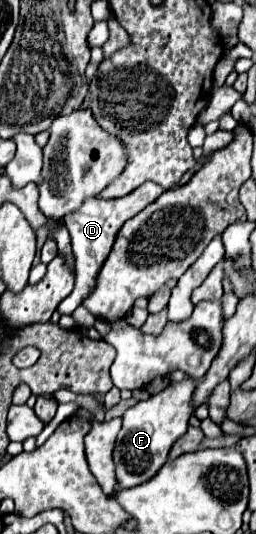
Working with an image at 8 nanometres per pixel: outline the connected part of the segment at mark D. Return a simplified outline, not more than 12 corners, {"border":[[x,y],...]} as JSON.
{"border":[[146,181],[118,199],[94,197],[64,217],[76,255],[72,315],[124,221],[164,193]]}

